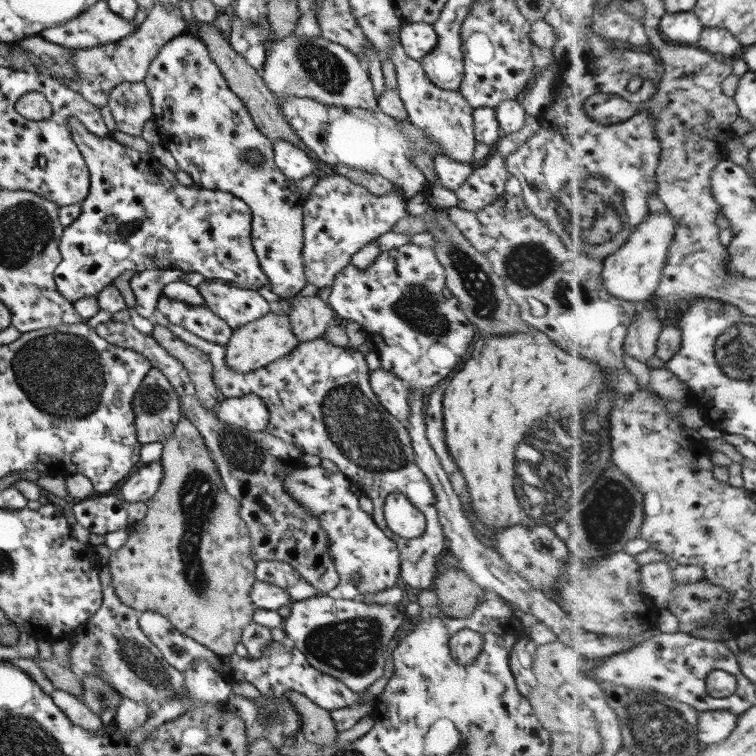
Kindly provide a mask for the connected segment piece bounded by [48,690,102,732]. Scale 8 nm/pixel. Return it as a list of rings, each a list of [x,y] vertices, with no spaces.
[[[54,690],[48,695],[53,704],[71,721],[71,724],[94,732],[102,726],[102,720],[93,714],[76,696],[64,691]]]

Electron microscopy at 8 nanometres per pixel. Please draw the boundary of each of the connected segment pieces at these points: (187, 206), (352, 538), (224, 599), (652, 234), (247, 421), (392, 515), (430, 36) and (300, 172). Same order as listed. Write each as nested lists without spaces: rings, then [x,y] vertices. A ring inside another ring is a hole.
[[[69,118],[66,125],[69,128],[69,133],[71,133],[71,141],[73,141],[75,147],[79,150],[81,157],[83,157],[84,163],[88,168],[89,184],[88,193],[80,203],[80,214],[68,227],[62,228],[62,233],[58,240],[58,251],[60,252],[61,260],[54,268],[53,275],[55,288],[57,289],[57,292],[60,292],[60,295],[63,298],[70,300],[70,302],[75,302],[86,296],[96,298],[99,291],[108,286],[114,278],[117,278],[117,276],[123,272],[123,270],[135,270],[136,272],[141,272],[142,270],[149,269],[177,268],[182,271],[199,273],[206,279],[223,280],[225,283],[235,285],[238,288],[257,291],[266,284],[269,286],[269,279],[260,269],[256,254],[251,246],[250,210],[242,200],[235,198],[228,192],[207,190],[206,188],[201,188],[199,186],[183,186],[175,180],[173,172],[167,170],[167,168],[153,157],[151,153],[141,154],[141,152],[136,152],[135,150],[131,150],[131,148],[125,148],[125,146],[121,146],[121,144],[115,142],[109,135],[104,138],[93,136],[93,134],[90,134],[85,130],[82,122],[77,120],[77,118]]]
[[[319,465],[301,466],[282,480],[282,490],[299,506],[308,510],[326,532],[328,550],[339,576],[339,583],[351,582],[355,574],[360,574],[361,583],[353,586],[363,595],[395,587],[399,578],[396,544],[379,530],[372,515],[359,509],[358,494],[349,489],[349,483],[348,478],[339,471],[327,472]]]
[[[180,418],[173,427],[171,434],[162,442],[162,453],[159,462],[162,466],[162,477],[157,490],[145,501],[146,515],[139,523],[135,524],[136,534],[131,534],[131,544],[137,546],[137,550],[129,550],[129,538],[118,550],[109,556],[109,572],[111,573],[111,587],[115,590],[115,596],[123,604],[137,614],[152,611],[163,616],[179,633],[192,638],[195,642],[211,650],[217,655],[230,655],[234,652],[235,643],[239,643],[239,637],[243,628],[252,623],[252,614],[255,610],[250,600],[251,586],[256,582],[254,576],[255,561],[251,560],[251,546],[246,524],[239,518],[239,503],[223,488],[218,471],[210,454],[204,445],[203,437],[198,433],[194,424],[185,418]]]
[[[670,213],[651,214],[643,224],[637,225],[628,241],[604,260],[602,275],[608,292],[631,303],[652,301],[667,266],[668,252],[674,243],[675,235],[675,220]]]
[[[251,393],[220,398],[214,410],[219,420],[249,432],[261,432],[268,423],[268,408],[263,400]]]
[[[390,492],[385,497],[382,515],[386,527],[397,536],[403,538],[417,538],[425,532],[426,520],[400,492]]]
[[[421,22],[401,24],[399,36],[405,54],[416,61],[429,54],[437,44],[437,35],[433,27]]]
[[[279,140],[272,144],[273,162],[281,174],[289,180],[301,180],[304,176],[316,174],[317,160],[311,160],[305,151]]]

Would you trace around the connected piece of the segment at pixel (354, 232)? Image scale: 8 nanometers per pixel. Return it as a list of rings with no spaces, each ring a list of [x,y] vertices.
[[[329,171],[317,175],[316,183],[310,188],[308,196],[302,201],[302,259],[303,259],[303,274],[306,276],[308,284],[298,294],[280,298],[279,301],[271,302],[270,311],[287,311],[290,307],[290,300],[293,297],[300,297],[307,293],[324,294],[327,288],[333,284],[334,274],[338,273],[344,266],[350,264],[350,258],[362,246],[368,242],[376,240],[382,234],[389,232],[399,219],[405,217],[406,213],[406,198],[403,189],[397,185],[392,185],[392,189],[384,195],[370,197],[366,190],[358,184],[353,184],[348,178],[339,176],[333,171]]]

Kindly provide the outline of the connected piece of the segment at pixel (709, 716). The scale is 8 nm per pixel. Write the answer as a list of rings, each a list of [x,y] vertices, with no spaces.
[[[703,711],[698,724],[698,739],[702,744],[722,743],[738,727],[740,715],[731,711]]]

